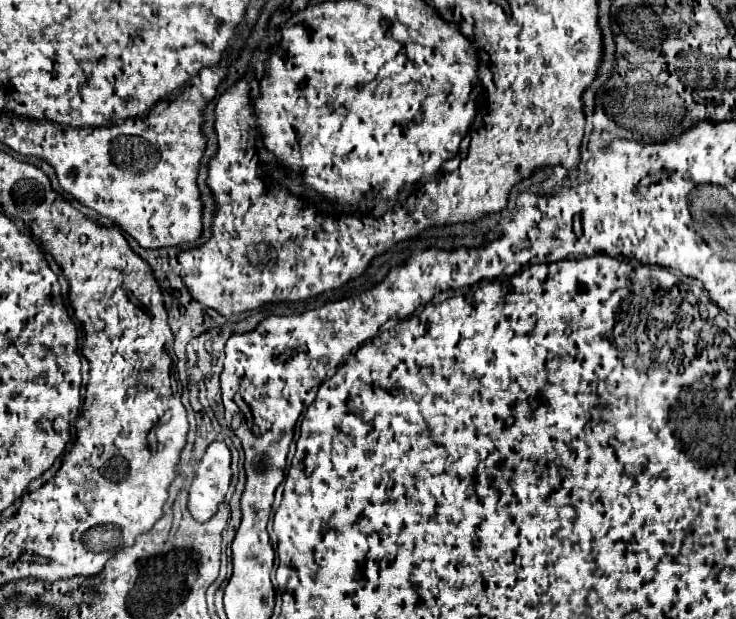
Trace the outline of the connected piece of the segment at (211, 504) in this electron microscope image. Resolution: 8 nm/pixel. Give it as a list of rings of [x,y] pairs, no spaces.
[[[212,442],[196,466],[194,480],[188,490],[188,510],[194,520],[210,520],[230,484],[230,450],[224,442]]]

